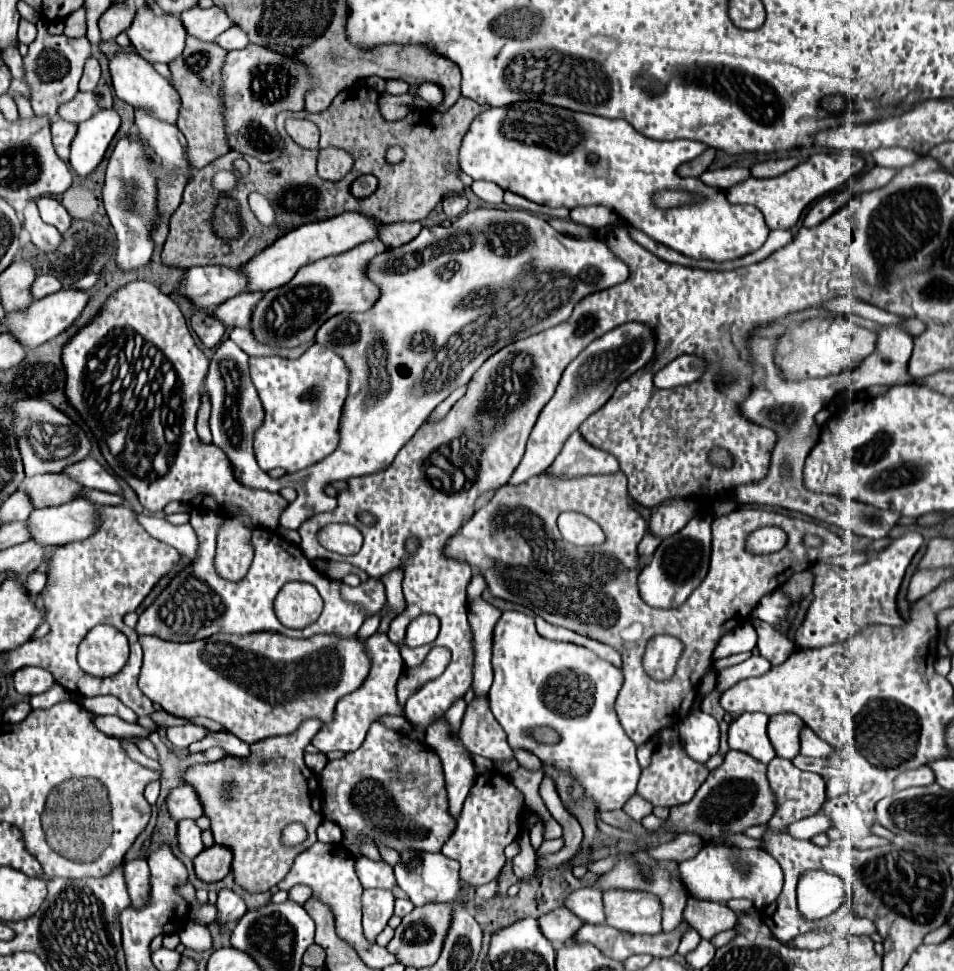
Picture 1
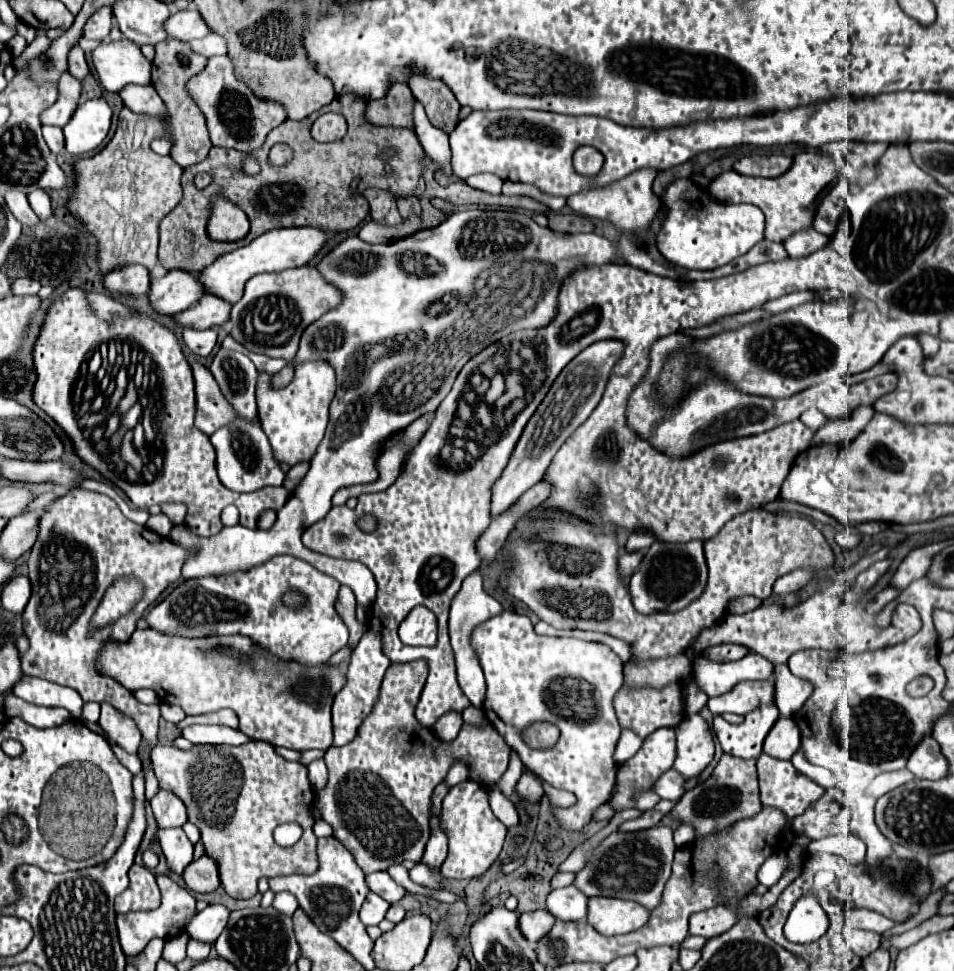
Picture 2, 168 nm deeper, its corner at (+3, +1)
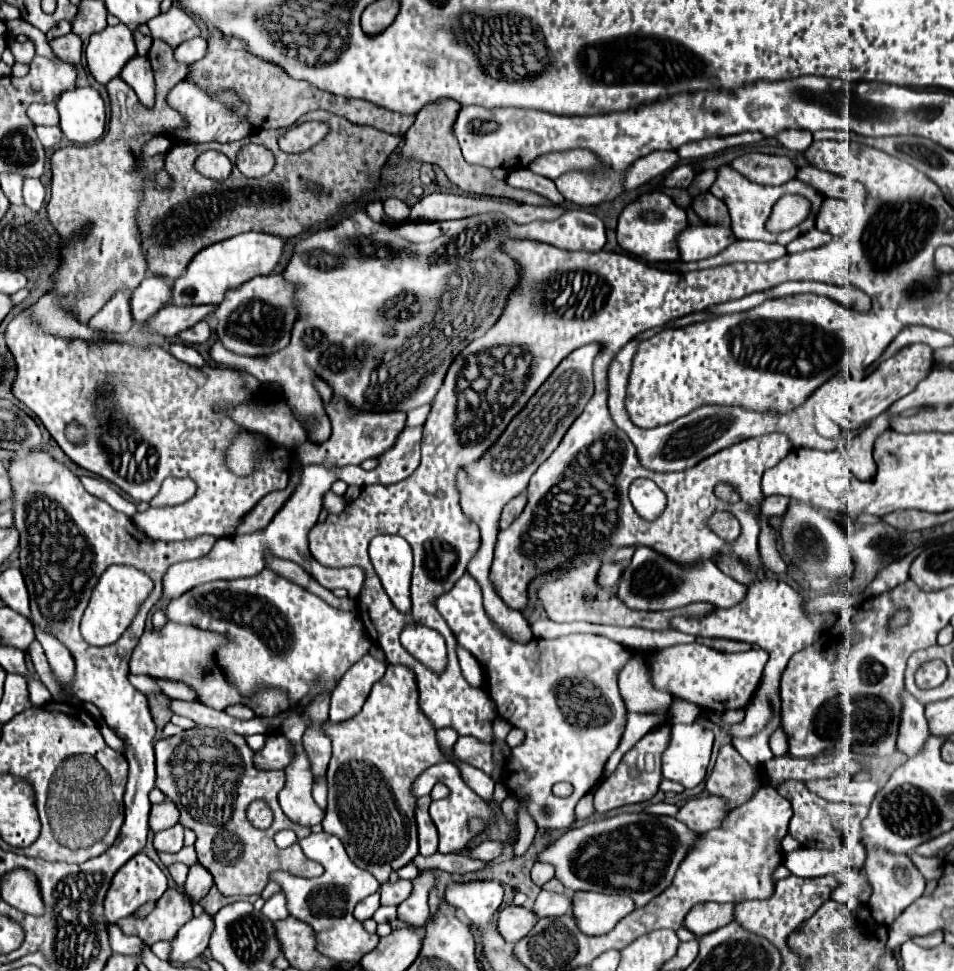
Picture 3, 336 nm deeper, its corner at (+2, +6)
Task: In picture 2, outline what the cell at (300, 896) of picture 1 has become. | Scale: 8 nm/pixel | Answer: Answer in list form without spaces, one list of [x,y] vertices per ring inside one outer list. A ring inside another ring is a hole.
[[[282,891],[282,893],[276,893],[272,905],[274,905],[278,911],[282,911],[282,913],[290,913],[290,915],[292,915],[292,913],[298,909],[298,899],[296,899],[292,893]]]

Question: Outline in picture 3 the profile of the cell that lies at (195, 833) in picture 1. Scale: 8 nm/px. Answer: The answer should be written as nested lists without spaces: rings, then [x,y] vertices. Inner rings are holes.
[[[175,824],[173,828],[155,834],[153,846],[157,852],[179,852],[183,848],[183,826]]]

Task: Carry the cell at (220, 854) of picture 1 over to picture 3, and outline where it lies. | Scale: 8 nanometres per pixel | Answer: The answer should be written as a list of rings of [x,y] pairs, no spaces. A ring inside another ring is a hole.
[[[195,864],[189,868],[183,892],[191,902],[199,902],[209,892],[211,886],[213,886],[213,876],[201,864]]]

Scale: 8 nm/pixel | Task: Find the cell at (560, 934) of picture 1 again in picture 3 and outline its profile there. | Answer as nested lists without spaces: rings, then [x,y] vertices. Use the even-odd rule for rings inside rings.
[[[509,904],[499,912],[497,930],[507,942],[519,942],[535,926],[535,914],[529,908]]]

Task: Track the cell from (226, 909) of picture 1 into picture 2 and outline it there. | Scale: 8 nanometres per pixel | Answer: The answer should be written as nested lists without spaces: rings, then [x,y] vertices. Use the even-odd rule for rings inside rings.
[[[222,903],[208,905],[204,911],[196,913],[196,917],[188,923],[186,933],[196,941],[214,943],[218,939],[218,935],[224,931],[228,917],[230,917],[230,911],[226,905],[222,905]]]

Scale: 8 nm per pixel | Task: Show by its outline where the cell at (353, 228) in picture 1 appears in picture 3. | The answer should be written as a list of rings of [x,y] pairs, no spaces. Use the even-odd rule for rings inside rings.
[[[247,232],[233,236],[231,240],[221,240],[197,252],[185,272],[173,282],[173,292],[169,298],[171,306],[191,306],[191,304],[219,304],[227,288],[235,288],[259,274],[269,274],[281,260],[285,240],[279,236],[267,236],[259,232]]]

